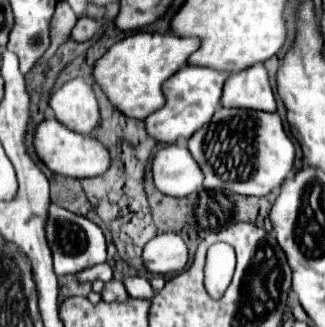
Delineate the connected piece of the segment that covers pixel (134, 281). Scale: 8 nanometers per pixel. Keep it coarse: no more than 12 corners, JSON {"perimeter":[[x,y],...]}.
{"perimeter":[[125,276],[131,298],[151,298],[153,288],[143,276]]}

